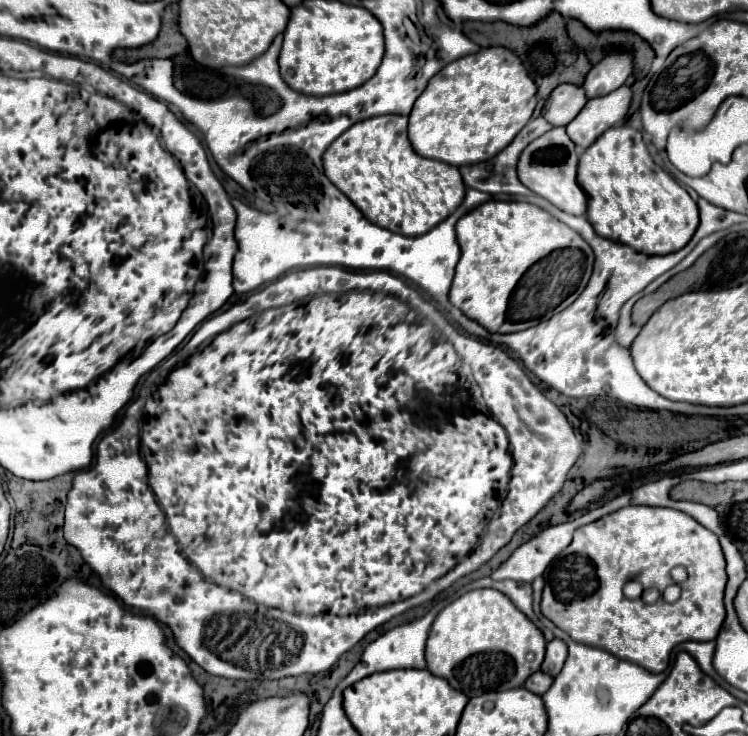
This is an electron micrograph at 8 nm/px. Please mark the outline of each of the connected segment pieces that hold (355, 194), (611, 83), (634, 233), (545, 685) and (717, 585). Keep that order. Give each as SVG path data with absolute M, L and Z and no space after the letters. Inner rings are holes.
M384 114L350 126L324 154L326 176L376 226L402 236L422 236L462 202L466 186L456 166L420 156L408 140L408 116Z
M610 52L596 66L590 68L590 74L584 78L586 98L606 96L618 90L626 78L632 74L632 54L630 52Z
M616 126L606 130L578 162L578 184L588 194L588 220L596 234L614 242L628 244L644 254L668 254L684 248L698 228L698 206L690 194L660 166L654 164L642 134L630 126Z
M534 672L524 684L526 690L530 690L530 692L534 692L538 696L542 696L550 686L552 686L552 676L548 676L546 672Z
M626 506L606 518L586 524L574 532L572 544L558 554L544 574L546 586L542 594L542 614L564 630L574 642L590 644L602 648L622 660L634 662L650 672L664 672L670 662L674 646L696 640L708 642L718 636L722 622L726 618L724 610L724 586L726 586L726 560L718 542L718 536L698 524L684 512L674 508L650 508L650 506ZM674 566L686 566L688 580L680 584L682 596L674 604L660 600L658 604L644 604L640 598L630 600L624 596L622 588L630 580L638 580L644 588L664 590L674 584L670 570Z

